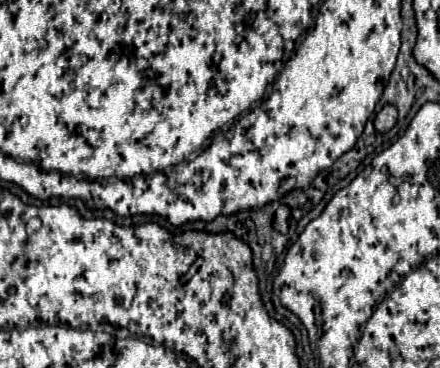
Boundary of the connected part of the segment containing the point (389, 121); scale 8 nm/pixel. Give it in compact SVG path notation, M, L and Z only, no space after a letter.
M383 106L381 112L375 116L375 130L377 132L389 132L397 122L397 108L395 106Z

